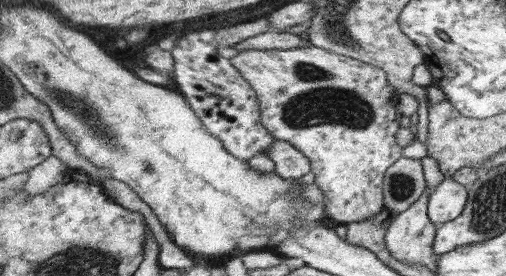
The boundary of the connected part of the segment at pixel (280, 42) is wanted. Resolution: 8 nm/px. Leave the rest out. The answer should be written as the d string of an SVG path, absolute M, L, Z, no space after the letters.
M268 31L232 45L236 51L242 50L289 50L294 47L308 47L309 42L295 33Z

